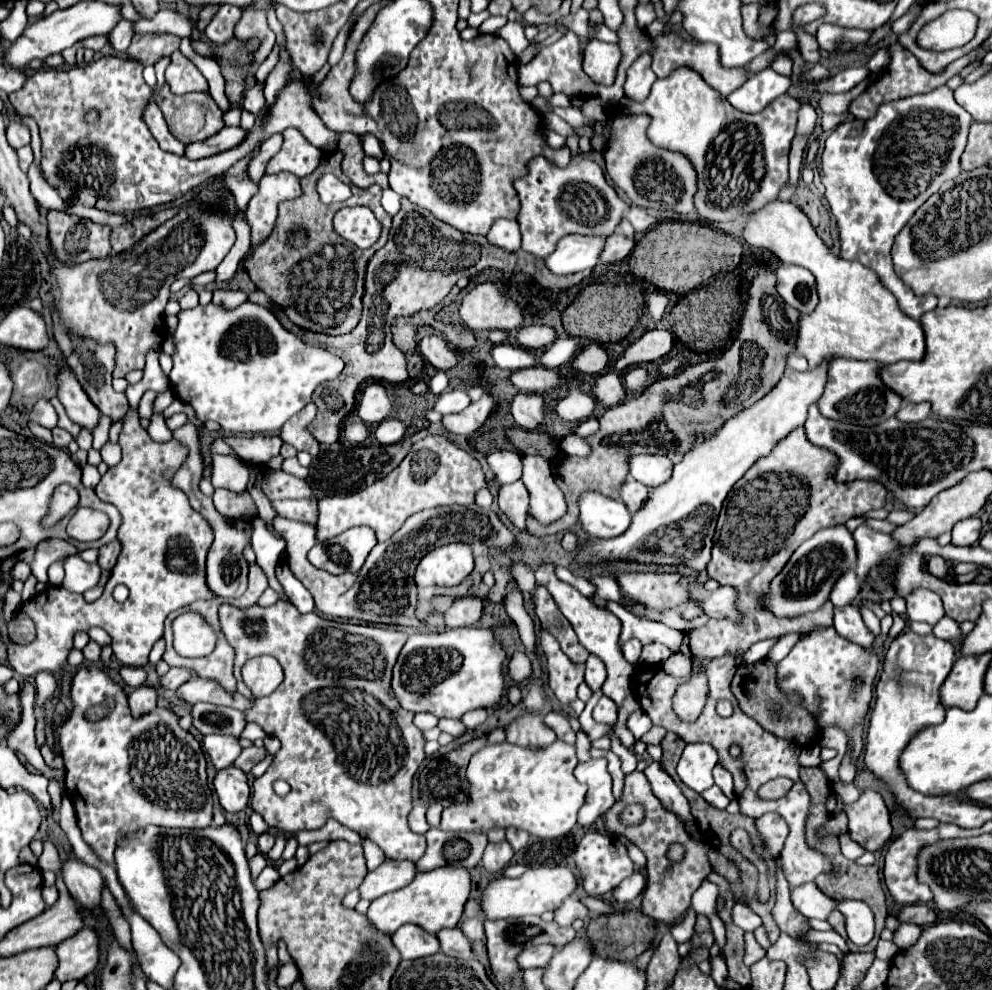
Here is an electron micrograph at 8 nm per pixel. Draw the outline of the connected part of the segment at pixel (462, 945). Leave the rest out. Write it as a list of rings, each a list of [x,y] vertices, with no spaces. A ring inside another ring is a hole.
[[[446,928],[446,930],[440,930],[436,936],[438,936],[438,940],[442,944],[442,952],[446,956],[454,956],[454,958],[460,958],[460,960],[472,958],[472,944],[462,934],[460,928]]]

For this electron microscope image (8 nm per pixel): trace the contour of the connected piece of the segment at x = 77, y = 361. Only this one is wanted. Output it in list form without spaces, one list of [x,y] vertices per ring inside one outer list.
[[[82,340],[76,346],[76,352],[72,356],[66,358],[68,366],[74,370],[76,380],[80,382],[80,386],[84,388],[84,392],[90,396],[90,400],[94,402],[94,406],[108,418],[112,418],[112,422],[118,422],[126,410],[130,408],[128,400],[124,394],[116,394],[112,388],[112,370],[114,370],[114,346],[98,346],[96,342],[92,344],[92,340]]]

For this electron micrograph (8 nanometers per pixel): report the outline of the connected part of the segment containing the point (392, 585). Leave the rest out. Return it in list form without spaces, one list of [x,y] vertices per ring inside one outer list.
[[[476,504],[466,506],[440,506],[432,510],[422,510],[418,514],[412,514],[404,526],[394,532],[394,536],[388,542],[380,542],[372,548],[368,554],[364,566],[360,568],[358,576],[356,572],[344,572],[344,574],[330,574],[326,570],[314,568],[306,554],[316,541],[316,529],[310,524],[292,522],[286,518],[276,516],[272,520],[272,528],[286,540],[286,552],[288,552],[288,566],[294,572],[294,576],[310,590],[315,602],[315,610],[329,619],[364,620],[370,624],[388,624],[388,626],[408,626],[414,630],[424,628],[424,624],[416,618],[416,606],[418,606],[418,588],[414,582],[414,570],[420,562],[420,558],[430,552],[436,546],[452,544],[452,542],[466,542],[466,544],[478,544],[482,542],[488,548],[498,548],[502,554],[522,554],[512,552],[512,548],[518,548],[516,538],[512,532],[500,522],[500,518],[488,510],[480,508]]]

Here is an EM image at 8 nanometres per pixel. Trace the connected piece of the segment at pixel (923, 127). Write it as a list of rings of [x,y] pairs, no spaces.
[[[948,86],[936,88],[926,94],[908,96],[902,100],[886,102],[878,108],[876,116],[870,120],[856,120],[842,122],[830,136],[826,138],[826,146],[820,158],[820,176],[822,184],[826,186],[826,200],[830,202],[830,210],[836,216],[838,236],[840,236],[840,258],[844,260],[858,260],[866,268],[874,270],[880,282],[896,296],[900,310],[918,320],[924,312],[934,310],[938,304],[936,296],[916,296],[902,280],[896,276],[892,268],[890,248],[894,244],[896,234],[904,228],[910,216],[918,210],[920,204],[926,202],[928,196],[940,190],[944,180],[952,180],[960,174],[960,156],[966,146],[968,130],[972,124],[972,116],[960,108],[954,100],[954,94]]]

